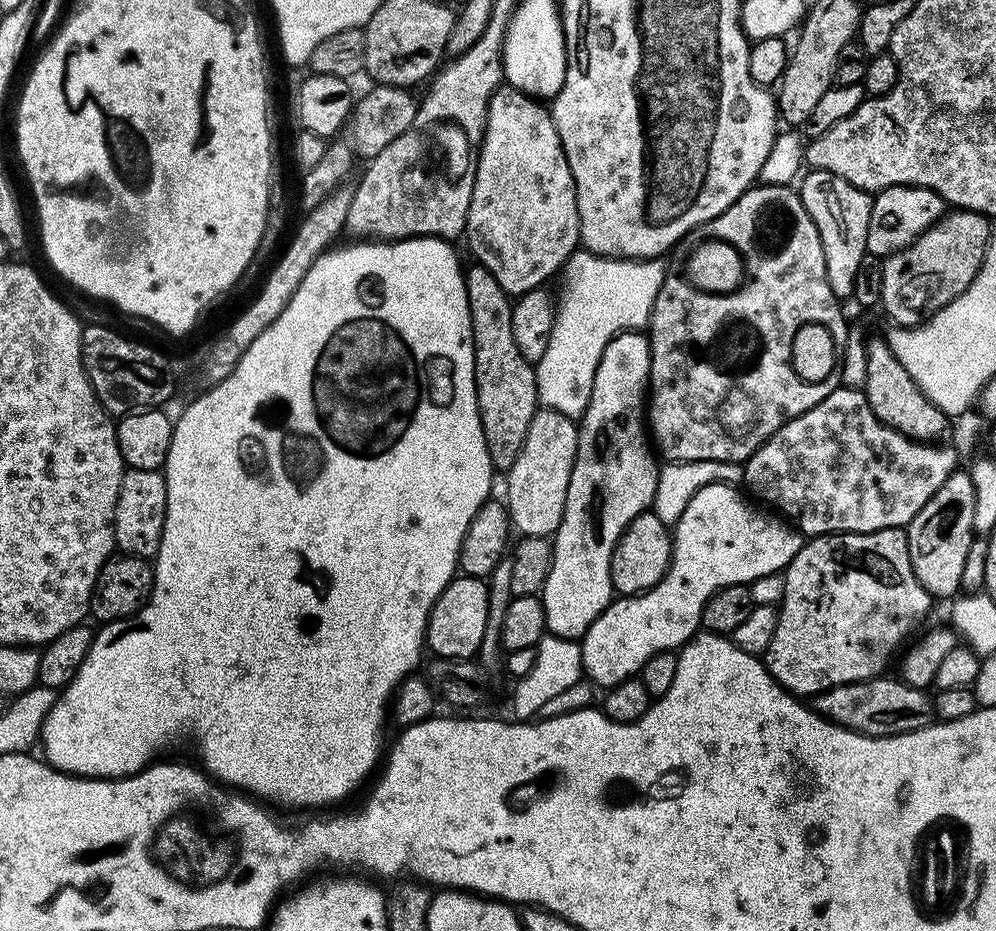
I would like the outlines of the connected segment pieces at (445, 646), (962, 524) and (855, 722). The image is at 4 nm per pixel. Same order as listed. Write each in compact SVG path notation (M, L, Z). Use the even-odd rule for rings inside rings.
M457 575L442 590L432 611L428 613L426 648L436 658L467 661L475 657L486 634L488 617L488 585L479 576Z
M957 470L942 482L934 498L930 498L907 525L912 569L933 598L952 598L961 591L962 569L974 535L974 504L974 482L967 471Z
M885 674L873 680L828 688L814 697L814 710L830 723L863 736L901 736L927 728L934 720L933 697L927 696L925 689L908 685L903 678L895 678Z

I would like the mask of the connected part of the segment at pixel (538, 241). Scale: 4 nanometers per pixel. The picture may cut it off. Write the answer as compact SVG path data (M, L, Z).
M501 86L496 93L488 99L488 113L486 114L486 126L484 137L480 143L480 156L476 160L476 177L474 178L474 194L470 198L470 210L468 211L468 227L466 229L466 241L468 248L476 255L475 259L494 278L498 278L498 286L506 290L509 297L525 296L534 289L547 285L552 275L559 273L568 263L572 253L577 251L580 244L580 219L578 218L578 202L576 201L576 187L574 178L570 174L570 166L566 162L566 154L562 150L562 142L558 138L558 130L552 121L551 111L539 99L527 96L525 92L518 91L511 86Z

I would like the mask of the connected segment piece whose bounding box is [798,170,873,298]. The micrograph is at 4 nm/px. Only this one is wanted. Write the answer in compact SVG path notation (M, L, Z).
M815 170L807 174L808 177L805 175L799 181L798 191L800 201L806 206L814 226L818 226L818 234L822 238L830 290L838 298L851 297L854 278L858 278L858 266L862 266L862 258L869 255L866 234L870 226L873 197L858 186L846 182L846 178L838 178L838 174Z

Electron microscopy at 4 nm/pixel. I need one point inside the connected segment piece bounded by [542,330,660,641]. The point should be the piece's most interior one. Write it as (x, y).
(615, 477)

